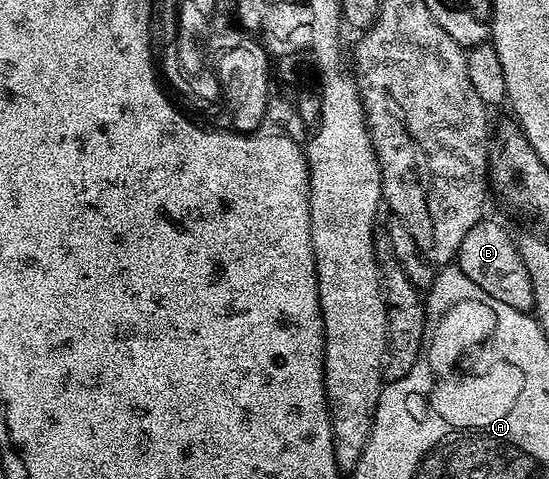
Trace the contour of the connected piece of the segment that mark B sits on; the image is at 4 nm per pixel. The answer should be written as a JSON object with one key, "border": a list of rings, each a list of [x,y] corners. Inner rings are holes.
{"border":[[[483,218],[471,230],[467,230],[463,242],[457,251],[456,267],[463,274],[473,278],[473,281],[495,302],[504,302],[506,306],[515,306],[515,310],[529,312],[533,306],[533,291],[531,278],[527,274],[527,266],[523,266],[523,258],[519,258],[516,239],[501,224],[496,224],[490,218]]]}

